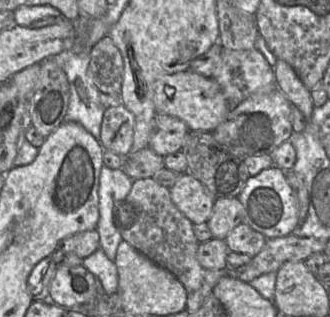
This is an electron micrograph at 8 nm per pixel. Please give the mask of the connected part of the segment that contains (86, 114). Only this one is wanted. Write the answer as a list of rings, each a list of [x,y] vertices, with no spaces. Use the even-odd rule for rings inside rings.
[[[79,53],[64,62],[63,70],[70,86],[70,98],[64,121],[81,124],[97,141],[104,112],[122,104],[120,95],[100,92],[92,80],[88,53]]]

